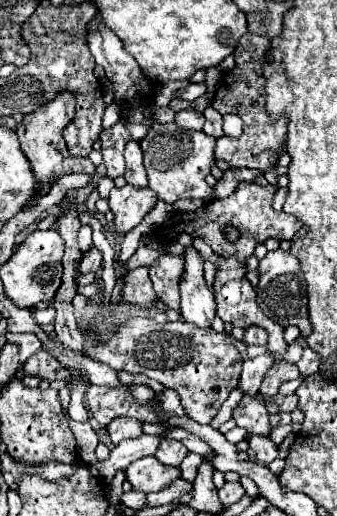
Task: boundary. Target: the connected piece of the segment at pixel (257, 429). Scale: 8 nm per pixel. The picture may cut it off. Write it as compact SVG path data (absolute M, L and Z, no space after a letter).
M243 396L239 406L233 410L233 418L237 426L245 428L249 434L271 434L269 412L265 404L257 402L255 398Z

